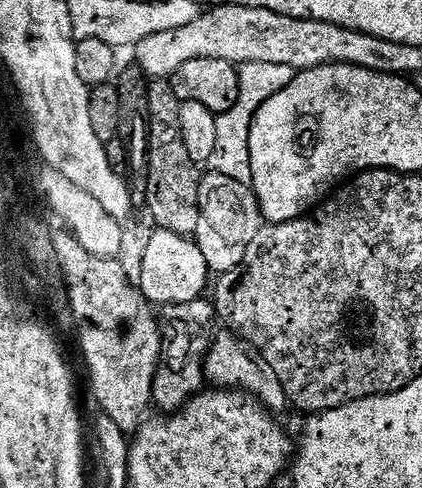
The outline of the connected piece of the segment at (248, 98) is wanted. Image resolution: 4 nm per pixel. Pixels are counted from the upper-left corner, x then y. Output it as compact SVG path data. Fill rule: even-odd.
M244 63L239 67L239 96L237 105L223 115L216 115L217 149L213 149L210 170L217 175L233 177L233 181L241 181L248 185L253 181L253 169L249 157L249 133L253 125L253 117L269 97L281 93L289 81L293 81L296 72L289 65L265 65L264 63Z

